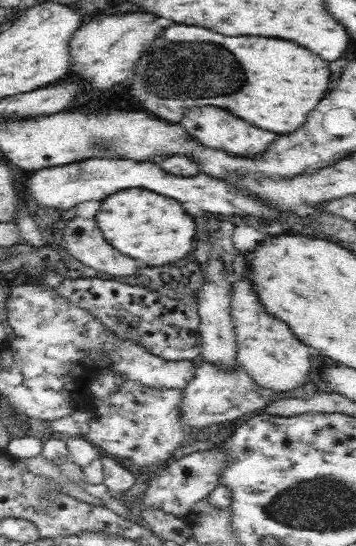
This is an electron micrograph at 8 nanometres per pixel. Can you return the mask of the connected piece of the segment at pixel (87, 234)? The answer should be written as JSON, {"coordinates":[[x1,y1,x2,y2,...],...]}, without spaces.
{"coordinates":[[77,216,68,221,63,239,67,253,85,265,91,265,97,271,105,271,109,275,137,273,137,261,123,257,119,251,109,247,109,243,105,243,103,235,97,231,95,221,85,219]]}

